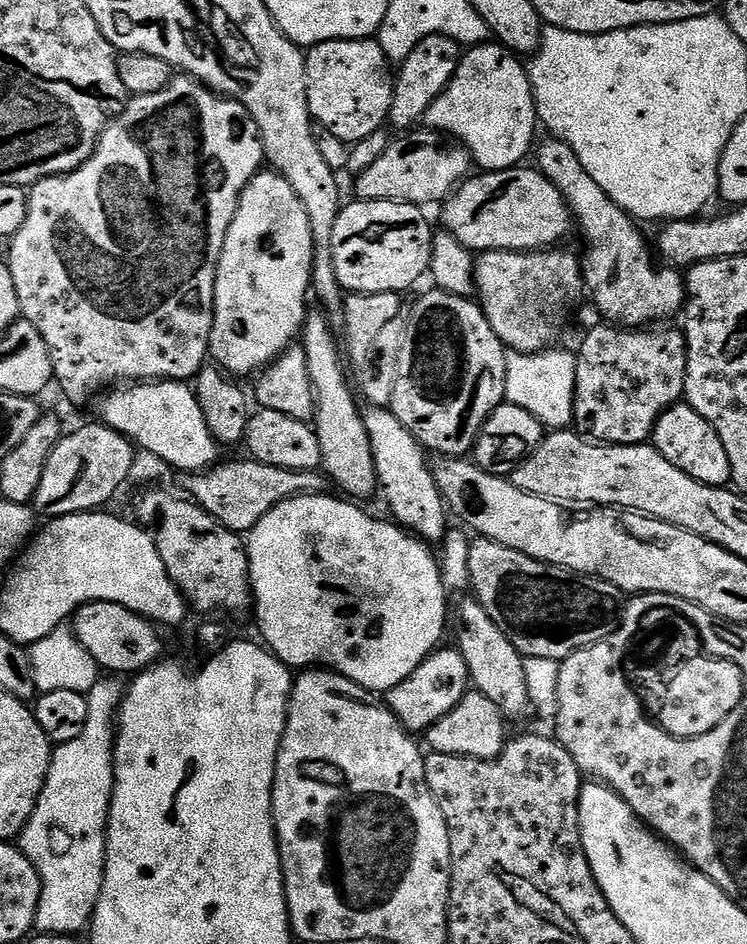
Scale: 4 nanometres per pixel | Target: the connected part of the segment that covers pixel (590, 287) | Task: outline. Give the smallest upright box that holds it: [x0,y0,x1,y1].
[534,139,686,328]

